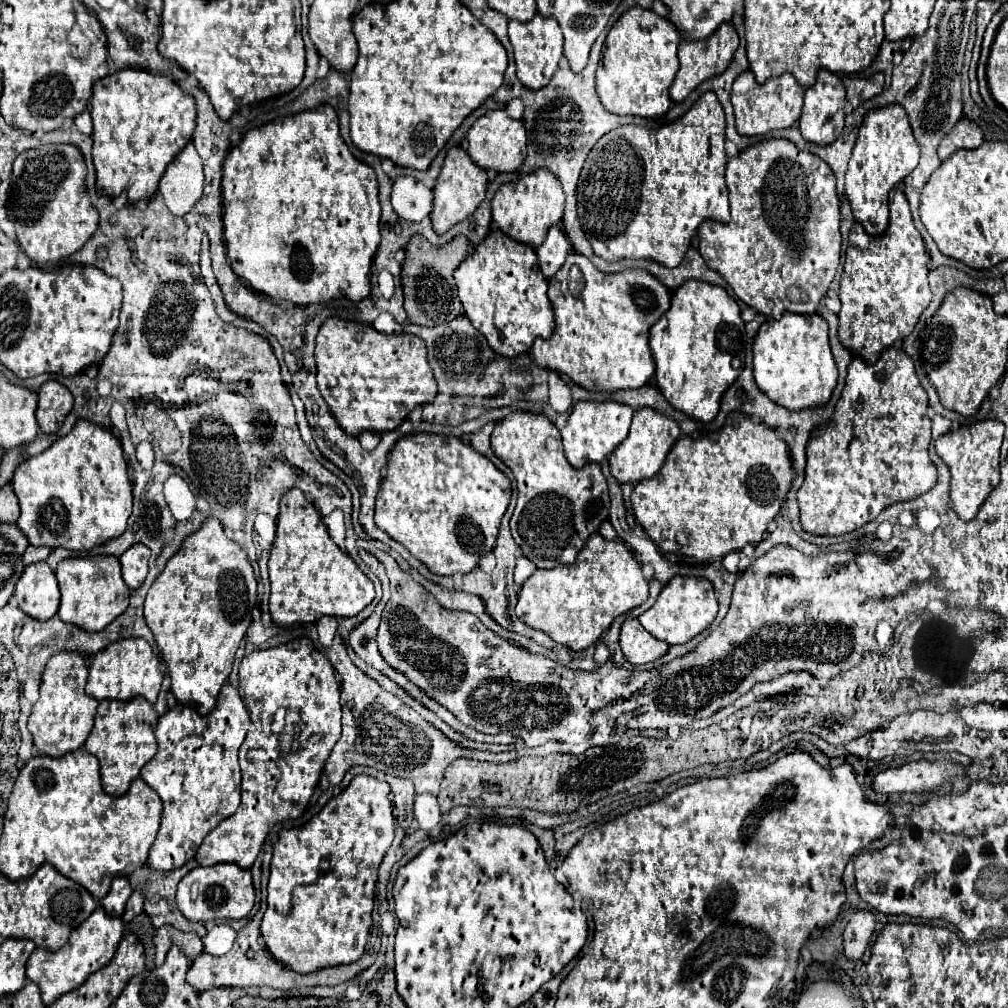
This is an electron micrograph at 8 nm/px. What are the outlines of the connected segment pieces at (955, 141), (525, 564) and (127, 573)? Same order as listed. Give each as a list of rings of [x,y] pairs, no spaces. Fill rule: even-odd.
[[[961,118],[959,124],[955,124],[955,128],[941,140],[941,144],[939,144],[939,158],[947,160],[957,150],[979,148],[981,144],[983,144],[981,128],[975,122],[971,122],[969,118]]]
[[[525,556],[517,558],[517,566],[515,566],[515,586],[521,588],[521,584],[535,572],[535,564],[531,564],[531,560],[527,560]]]
[[[143,544],[131,546],[119,560],[123,568],[123,580],[131,590],[139,588],[147,578],[147,562],[149,562],[151,550]]]

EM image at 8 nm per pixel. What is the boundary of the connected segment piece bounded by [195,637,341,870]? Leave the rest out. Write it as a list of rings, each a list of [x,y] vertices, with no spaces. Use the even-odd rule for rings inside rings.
[[[305,637],[277,648],[253,650],[251,654],[247,654],[239,666],[239,694],[247,704],[251,718],[251,730],[245,734],[239,750],[239,764],[243,772],[241,806],[233,816],[223,820],[215,830],[207,834],[207,840],[203,840],[195,856],[199,866],[233,862],[239,868],[251,868],[269,830],[281,820],[299,818],[303,814],[323,772],[323,764],[341,736],[340,685],[335,680],[335,672],[329,660],[321,652],[317,652]],[[281,708],[285,710],[283,724],[275,720],[275,714]]]

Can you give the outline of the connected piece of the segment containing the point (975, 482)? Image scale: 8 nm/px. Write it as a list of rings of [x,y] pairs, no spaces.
[[[983,420],[961,426],[935,440],[935,450],[951,472],[951,506],[961,520],[973,520],[985,498],[999,484],[999,448],[1003,430],[1005,426],[999,420]]]

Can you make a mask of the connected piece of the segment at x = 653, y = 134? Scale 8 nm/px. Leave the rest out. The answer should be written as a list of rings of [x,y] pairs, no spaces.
[[[713,92],[703,94],[685,116],[657,130],[629,124],[607,132],[591,148],[577,184],[579,222],[595,254],[607,262],[645,258],[667,268],[679,266],[703,220],[729,222],[725,164],[725,114]]]

